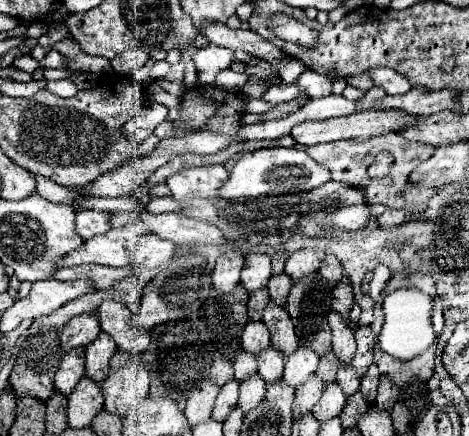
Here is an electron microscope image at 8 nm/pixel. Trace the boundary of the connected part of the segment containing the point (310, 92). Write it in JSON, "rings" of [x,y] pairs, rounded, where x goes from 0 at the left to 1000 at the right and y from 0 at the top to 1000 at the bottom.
{"rings":[[[650,161],[633,188],[642,211],[650,211],[659,225],[684,225],[684,220],[697,220],[706,216],[706,202],[710,202],[710,183],[701,174],[684,174],[676,165],[663,165],[663,161]]]}

